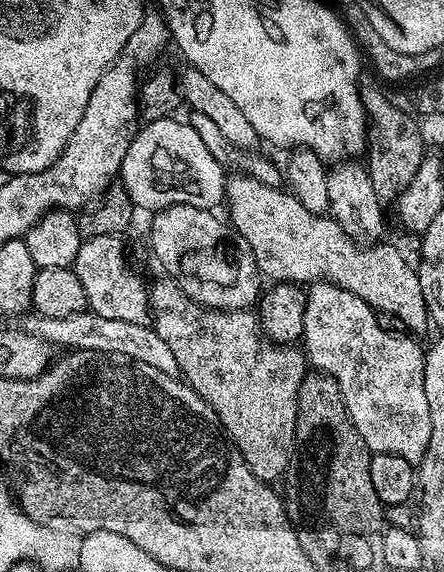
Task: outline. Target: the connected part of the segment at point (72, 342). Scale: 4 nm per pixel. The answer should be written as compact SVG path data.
M91 311L68 315L66 319L28 315L23 318L23 321L23 332L32 333L53 347L62 345L64 346L62 348L68 351L81 349L87 353L111 355L116 359L146 363L146 367L158 367L158 371L171 377L176 377L180 373L170 346L163 341L162 335L158 335L158 331L151 324L139 325L138 323L126 323L122 319L105 319L103 315Z

